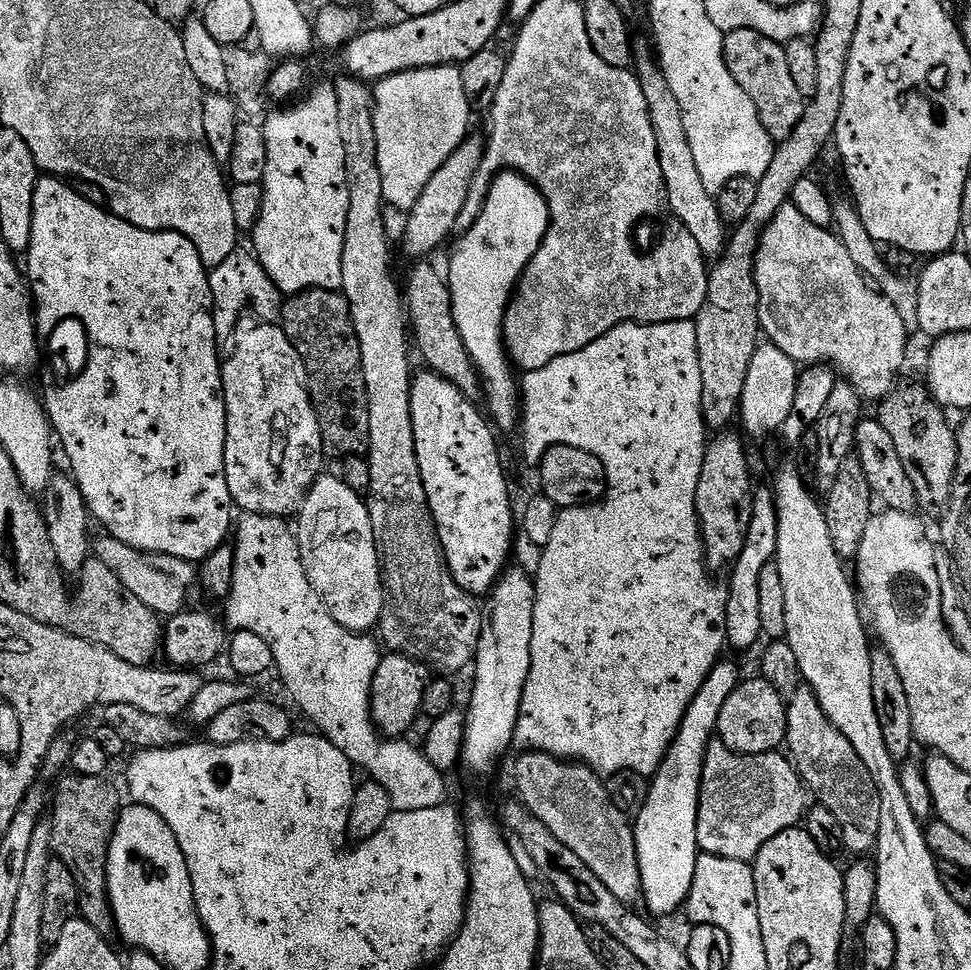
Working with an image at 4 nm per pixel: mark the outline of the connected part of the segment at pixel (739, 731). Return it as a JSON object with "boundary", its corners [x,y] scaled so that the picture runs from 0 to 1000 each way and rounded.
{"boundary":[[[786,699],[778,700],[763,700],[756,715],[748,720],[744,736],[739,736],[736,758],[761,779],[780,779],[800,774],[812,761],[812,728],[808,719],[803,718],[793,703]]]}

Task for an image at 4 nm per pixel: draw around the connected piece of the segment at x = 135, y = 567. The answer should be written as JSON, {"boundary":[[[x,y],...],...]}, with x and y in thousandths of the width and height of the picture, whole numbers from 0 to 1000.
{"boundary":[[[110,551],[104,554],[97,561],[98,576],[105,578],[118,592],[122,600],[126,600],[126,604],[130,604],[130,608],[134,608],[142,621],[146,621],[146,625],[166,637],[182,635],[195,626],[194,613],[198,605],[201,607],[204,602],[204,586],[199,578],[179,575],[175,571],[148,569],[144,565],[130,563],[130,559],[122,559]]]}

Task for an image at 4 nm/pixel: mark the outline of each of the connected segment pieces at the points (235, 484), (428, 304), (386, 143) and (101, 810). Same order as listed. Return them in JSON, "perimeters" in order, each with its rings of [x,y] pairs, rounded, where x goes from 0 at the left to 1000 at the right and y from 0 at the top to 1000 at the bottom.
{"perimeters":[[[[248,329],[238,347],[239,364],[229,375],[231,413],[233,414],[233,464],[231,484],[240,521],[248,529],[265,528],[271,532],[296,533],[308,525],[321,499],[332,490],[336,475],[330,436],[317,405],[317,382],[291,337],[284,332]]],[[[428,270],[420,280],[420,297],[415,298],[414,305],[418,310],[418,326],[422,331],[422,342],[426,355],[433,358],[437,371],[442,380],[457,388],[472,402],[476,402],[483,410],[493,409],[496,404],[494,388],[486,375],[484,365],[476,353],[476,344],[472,344],[472,336],[468,334],[465,308],[461,298],[460,288],[449,281],[445,270]]],[[[473,69],[427,70],[421,74],[407,74],[396,82],[386,84],[383,91],[383,121],[385,122],[385,142],[387,143],[387,166],[389,179],[393,179],[393,200],[401,215],[423,216],[435,204],[439,188],[455,175],[455,167],[472,155],[472,151],[483,143],[482,131],[488,122],[487,111],[482,107],[480,93],[476,89]]],[[[70,798],[70,801],[59,810],[58,822],[51,825],[51,837],[54,833],[51,848],[54,851],[54,878],[56,879],[57,886],[66,890],[68,897],[72,897],[72,901],[76,905],[76,913],[80,913],[80,926],[82,927],[82,935],[80,937],[81,947],[88,948],[93,955],[97,955],[97,959],[111,963],[114,962],[117,957],[115,934],[111,931],[111,870],[115,867],[115,861],[119,855],[119,847],[124,843],[126,828],[124,829],[123,819],[119,818],[109,805],[110,803],[108,803],[107,800],[79,800],[77,798]]]]}

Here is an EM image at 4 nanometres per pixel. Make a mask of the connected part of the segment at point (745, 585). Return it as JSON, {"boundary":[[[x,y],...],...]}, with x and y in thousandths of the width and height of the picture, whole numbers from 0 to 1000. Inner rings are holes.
{"boundary":[[[780,502],[774,508],[774,529],[772,530],[772,546],[768,546],[768,563],[764,563],[764,571],[760,571],[757,581],[753,582],[754,595],[748,599],[750,620],[748,621],[749,665],[760,670],[774,667],[786,657],[785,637],[781,622],[781,595],[785,588],[796,580],[801,567],[801,526],[799,509],[794,502]]]}

